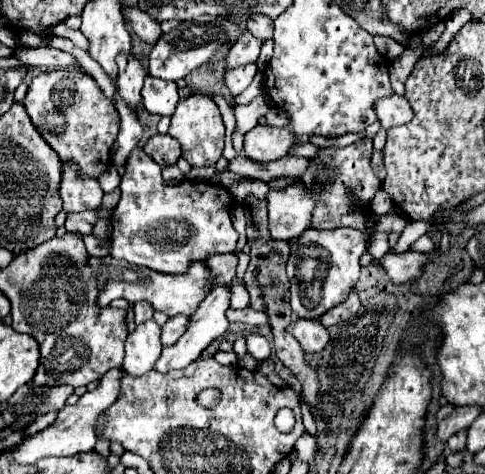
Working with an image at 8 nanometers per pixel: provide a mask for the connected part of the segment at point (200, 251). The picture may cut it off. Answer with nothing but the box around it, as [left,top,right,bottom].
[111,147,237,273]

